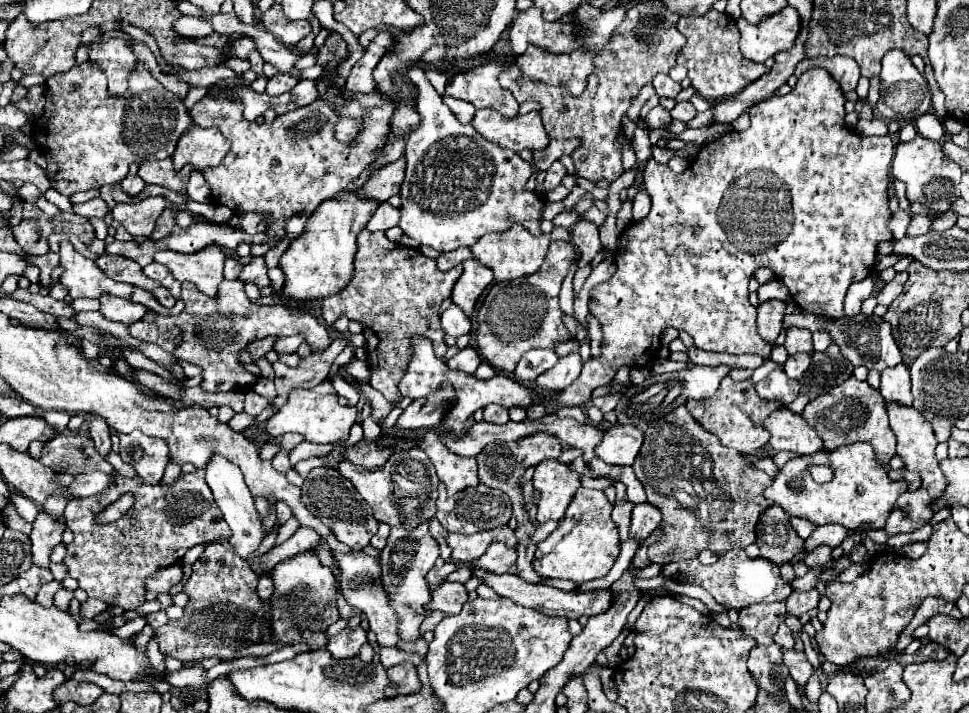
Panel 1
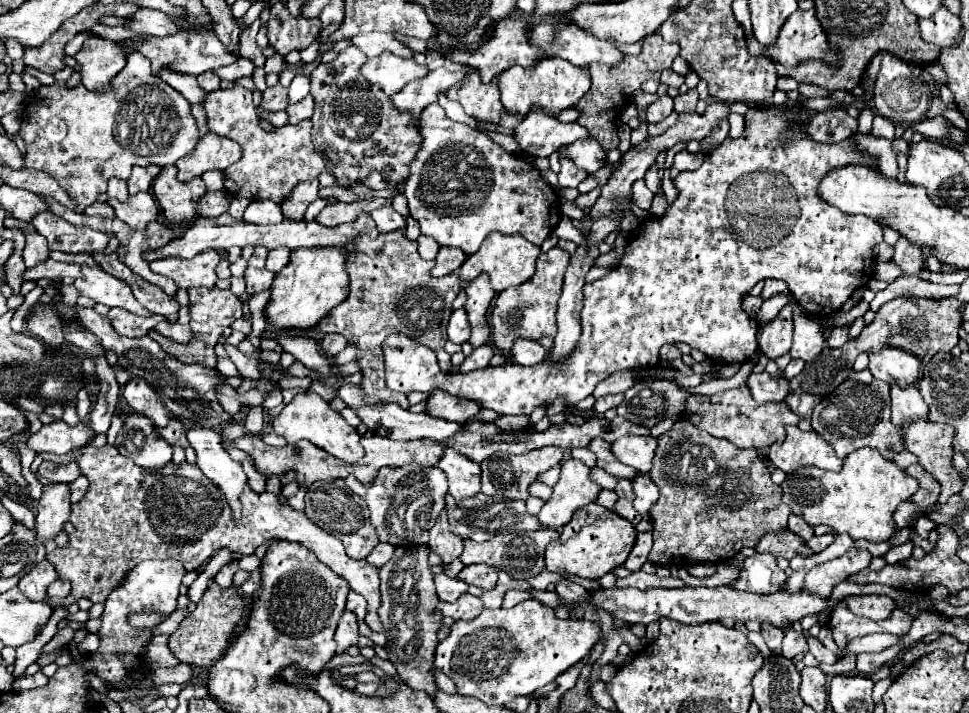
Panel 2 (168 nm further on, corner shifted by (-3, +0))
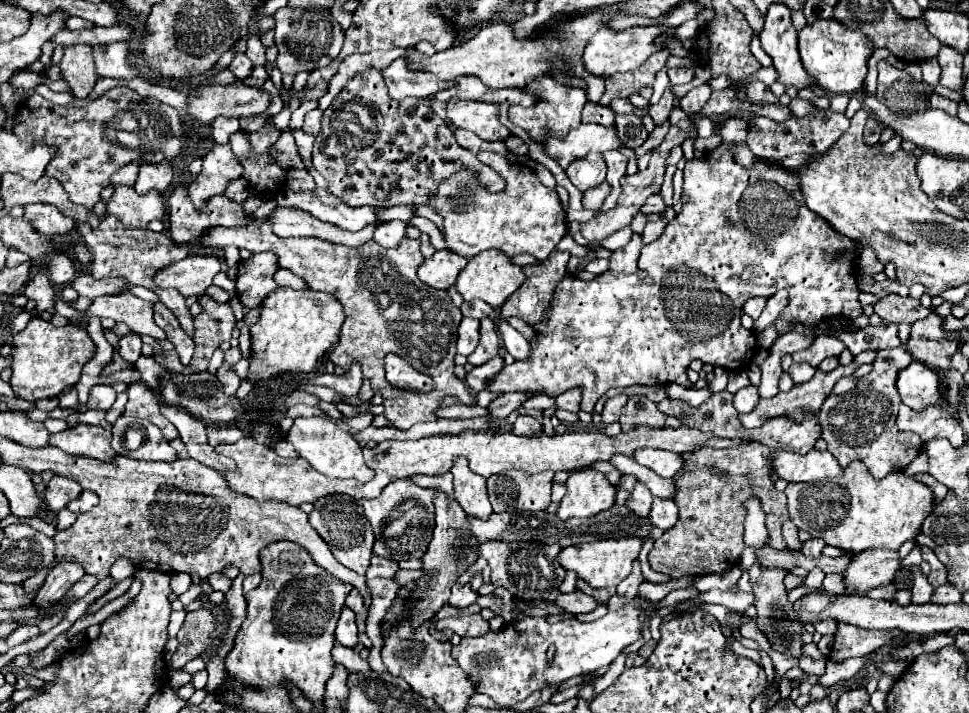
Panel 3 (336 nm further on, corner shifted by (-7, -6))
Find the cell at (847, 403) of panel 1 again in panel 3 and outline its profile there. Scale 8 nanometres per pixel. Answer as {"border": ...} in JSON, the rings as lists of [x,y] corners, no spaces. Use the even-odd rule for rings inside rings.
{"border":[[[903,344],[897,348],[879,350],[873,370],[859,380],[855,390],[839,396],[833,394],[829,400],[825,400],[819,412],[819,424],[823,428],[821,438],[827,442],[827,450],[839,460],[843,468],[853,460],[861,460],[875,478],[883,478],[889,472],[901,472],[919,454],[923,440],[917,434],[901,432],[895,426],[901,404],[895,388],[895,376],[911,362],[913,356],[909,356]]]}

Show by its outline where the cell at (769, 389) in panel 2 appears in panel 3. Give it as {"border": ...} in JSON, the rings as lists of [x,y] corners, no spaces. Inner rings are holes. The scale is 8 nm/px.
{"border":[[[749,384],[745,388],[741,388],[737,394],[735,394],[735,408],[739,414],[745,414],[745,412],[751,412],[757,404],[759,404],[761,396],[759,396],[759,388]]]}

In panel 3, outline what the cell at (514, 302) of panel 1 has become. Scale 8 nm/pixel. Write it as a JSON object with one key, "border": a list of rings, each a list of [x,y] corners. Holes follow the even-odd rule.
{"border":[[[551,252],[551,256],[535,266],[523,266],[523,270],[527,272],[527,280],[525,284],[507,298],[507,302],[499,308],[499,316],[501,320],[509,320],[511,316],[517,316],[521,320],[525,320],[527,324],[535,326],[541,320],[545,320],[545,314],[551,310],[551,300],[553,300],[553,292],[559,286],[559,282],[565,278],[567,274],[567,260],[571,258],[569,252]]]}

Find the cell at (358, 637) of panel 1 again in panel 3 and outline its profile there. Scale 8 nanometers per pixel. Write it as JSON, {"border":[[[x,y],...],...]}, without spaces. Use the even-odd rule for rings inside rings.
{"border":[[[345,606],[341,612],[341,618],[337,622],[337,630],[335,630],[335,638],[339,644],[353,648],[359,640],[357,640],[357,624],[355,624],[355,614]]]}

